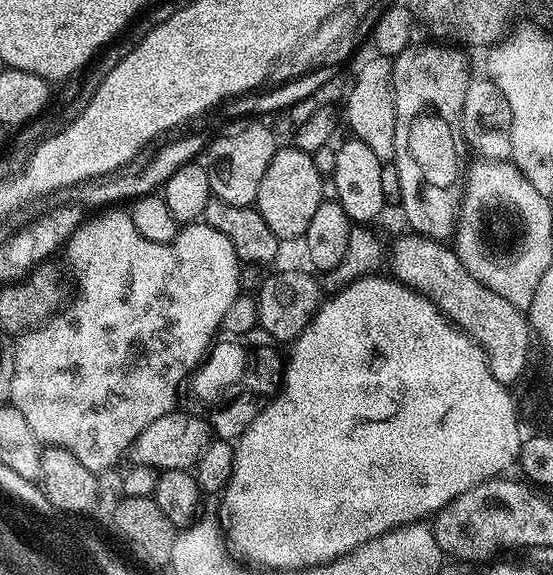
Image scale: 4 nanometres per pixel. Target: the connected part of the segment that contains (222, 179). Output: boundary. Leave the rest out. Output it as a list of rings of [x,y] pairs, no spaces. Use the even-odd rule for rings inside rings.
[[[246,125],[227,137],[211,140],[204,153],[204,164],[210,171],[211,194],[236,207],[253,206],[262,192],[260,179],[264,179],[264,171],[268,171],[268,163],[272,163],[272,155],[278,148],[280,141],[266,125]]]

